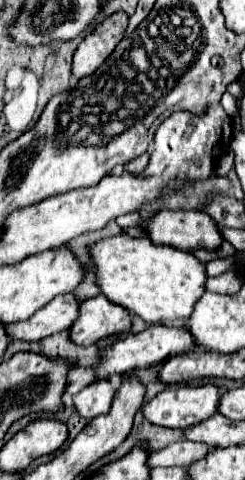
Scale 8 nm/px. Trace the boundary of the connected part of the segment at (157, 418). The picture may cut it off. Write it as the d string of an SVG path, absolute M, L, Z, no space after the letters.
M208 383L198 387L168 387L142 407L144 417L162 427L186 429L218 413L222 389Z

